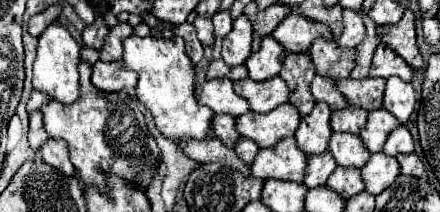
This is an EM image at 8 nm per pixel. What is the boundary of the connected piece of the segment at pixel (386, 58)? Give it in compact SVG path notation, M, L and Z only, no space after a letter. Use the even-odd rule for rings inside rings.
M378 44L374 50L372 58L372 68L370 68L372 78L390 78L390 76L400 76L402 80L410 82L414 76L414 70L410 68L408 62L404 62L402 56L398 56L390 46Z

